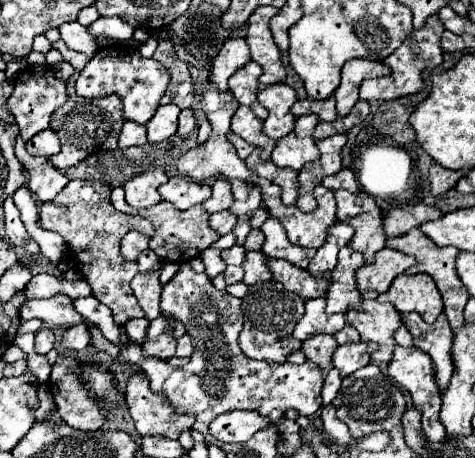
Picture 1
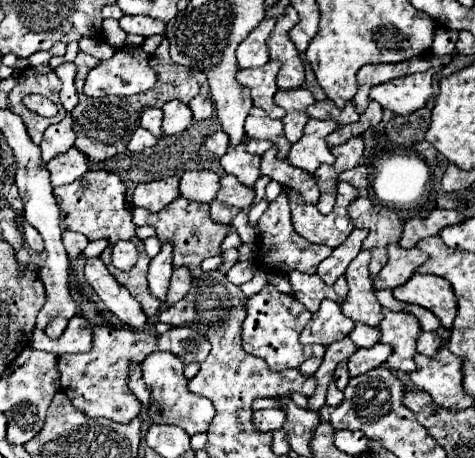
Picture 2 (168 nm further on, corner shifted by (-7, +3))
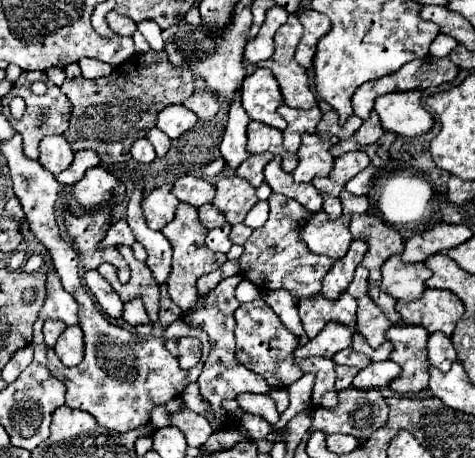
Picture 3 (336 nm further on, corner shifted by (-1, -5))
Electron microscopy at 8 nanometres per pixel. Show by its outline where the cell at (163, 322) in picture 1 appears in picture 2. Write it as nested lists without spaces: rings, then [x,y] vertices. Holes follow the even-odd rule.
[[[154,352],[152,356],[148,356],[148,360],[142,364],[142,378],[152,390],[152,406],[148,410],[148,416],[154,424],[174,424],[194,436],[208,430],[214,408],[210,400],[204,400],[202,396],[196,396],[188,390],[188,380],[182,372],[184,364],[182,360],[178,360],[178,356],[172,356],[168,352]]]

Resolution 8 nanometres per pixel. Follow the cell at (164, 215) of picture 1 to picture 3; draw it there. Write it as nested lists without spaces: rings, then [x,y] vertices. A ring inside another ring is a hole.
[[[180,202],[178,204],[178,210],[176,210],[176,216],[172,222],[168,222],[162,230],[160,230],[172,244],[174,248],[174,264],[172,264],[172,272],[166,280],[168,284],[168,292],[170,292],[170,298],[182,308],[182,312],[188,312],[190,308],[194,308],[196,304],[196,280],[202,276],[202,274],[208,274],[216,268],[220,268],[224,262],[226,262],[226,254],[220,254],[220,252],[212,252],[204,240],[206,240],[206,234],[208,230],[202,226],[202,222],[198,220],[198,210],[190,204],[184,204]]]

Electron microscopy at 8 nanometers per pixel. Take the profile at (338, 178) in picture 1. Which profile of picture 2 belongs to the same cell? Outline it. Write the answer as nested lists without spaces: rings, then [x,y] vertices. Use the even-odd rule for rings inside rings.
[[[362,164],[362,166],[356,166],[356,168],[352,168],[352,170],[342,172],[338,180],[348,182],[348,184],[352,184],[354,188],[358,188],[358,190],[364,192],[364,190],[368,190],[368,184],[370,184],[368,176],[370,176],[370,170],[368,170],[366,164]]]

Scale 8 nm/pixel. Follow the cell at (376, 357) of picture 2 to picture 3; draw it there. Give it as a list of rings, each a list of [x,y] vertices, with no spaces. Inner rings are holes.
[[[384,360],[384,362],[372,362],[370,366],[362,368],[358,372],[358,376],[354,378],[354,388],[384,388],[388,386],[390,380],[394,380],[400,374],[400,366],[392,360]]]

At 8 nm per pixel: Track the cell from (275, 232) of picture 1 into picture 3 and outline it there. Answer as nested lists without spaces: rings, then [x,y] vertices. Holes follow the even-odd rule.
[[[272,194],[268,198],[270,218],[262,228],[256,228],[244,244],[244,254],[240,256],[240,272],[244,278],[252,280],[262,290],[288,290],[296,300],[302,296],[318,294],[322,288],[322,278],[334,264],[328,256],[318,256],[308,252],[306,244],[298,236],[298,222],[304,222],[308,212],[296,202],[282,194]]]

